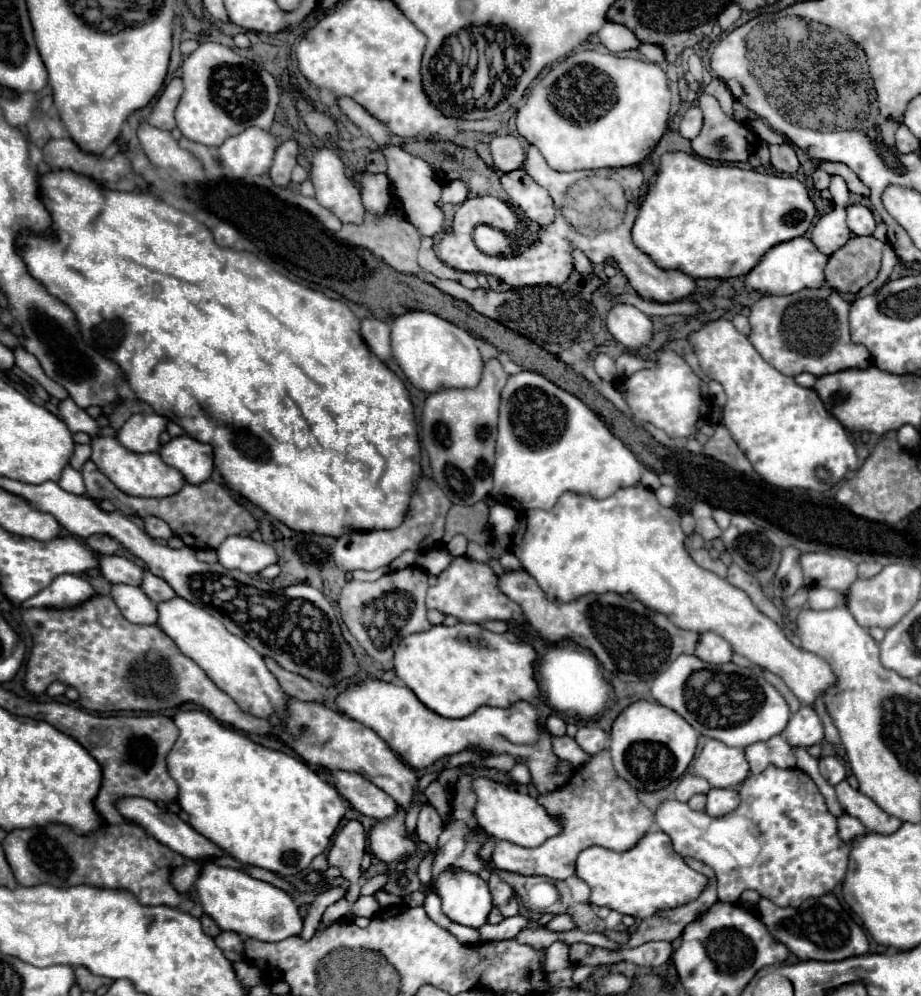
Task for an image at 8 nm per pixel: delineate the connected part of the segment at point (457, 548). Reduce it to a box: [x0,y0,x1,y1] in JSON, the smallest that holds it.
[446,534,468,556]

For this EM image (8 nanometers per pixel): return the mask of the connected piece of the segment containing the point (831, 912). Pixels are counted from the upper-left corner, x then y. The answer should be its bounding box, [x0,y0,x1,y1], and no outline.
[758,894,869,960]

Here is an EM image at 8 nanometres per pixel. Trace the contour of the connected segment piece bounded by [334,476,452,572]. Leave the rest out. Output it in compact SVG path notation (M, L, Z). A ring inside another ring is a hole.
M422 476L418 480L416 492L410 498L408 512L402 520L402 524L394 530L352 530L340 538L336 538L334 546L334 562L338 564L340 570L376 570L382 566L388 566L394 558L398 558L404 550L416 550L424 552L432 546L442 544L442 534L444 534L444 520L450 510L452 502L448 502L446 494L436 486L436 480ZM436 496L438 496L438 506L436 506Z

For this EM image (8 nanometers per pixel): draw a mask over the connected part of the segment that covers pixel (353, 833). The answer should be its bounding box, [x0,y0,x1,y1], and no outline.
[328,820,366,902]

